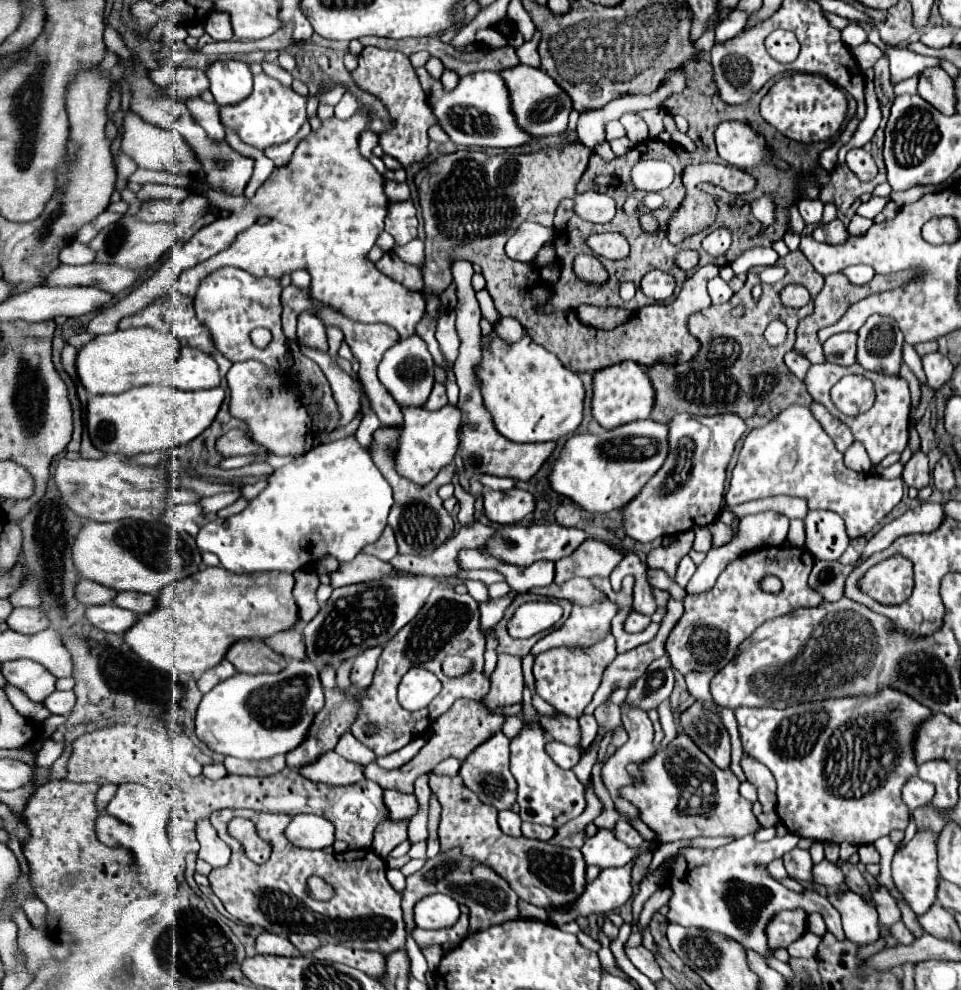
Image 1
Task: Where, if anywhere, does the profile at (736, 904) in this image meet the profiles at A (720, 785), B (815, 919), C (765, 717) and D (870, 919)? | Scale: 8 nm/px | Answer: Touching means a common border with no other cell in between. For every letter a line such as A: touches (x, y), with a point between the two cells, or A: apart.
A: touches (743, 836)
B: touches (822, 918)
C: touches (794, 834)
D: touches (839, 913)

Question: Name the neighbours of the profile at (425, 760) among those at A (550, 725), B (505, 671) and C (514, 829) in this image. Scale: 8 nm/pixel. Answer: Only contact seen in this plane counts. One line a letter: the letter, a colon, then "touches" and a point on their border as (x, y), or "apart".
A: apart
B: touches (486, 707)
C: apart

